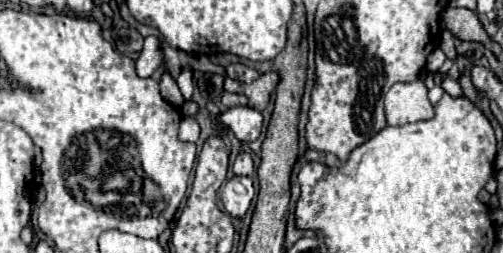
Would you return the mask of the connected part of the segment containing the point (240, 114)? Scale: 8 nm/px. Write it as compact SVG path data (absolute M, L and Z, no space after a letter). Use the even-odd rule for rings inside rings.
M232 107L220 115L220 121L244 143L258 139L262 131L262 115L252 107Z

